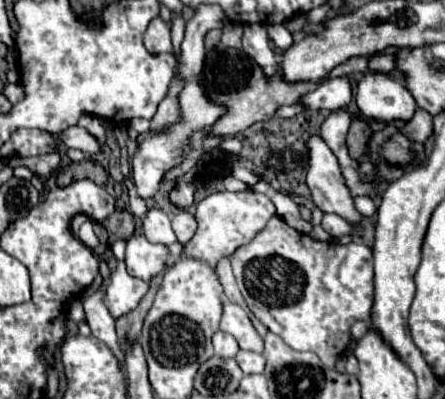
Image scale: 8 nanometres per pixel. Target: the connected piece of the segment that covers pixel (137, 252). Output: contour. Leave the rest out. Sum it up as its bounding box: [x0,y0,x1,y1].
[126,236,170,280]

